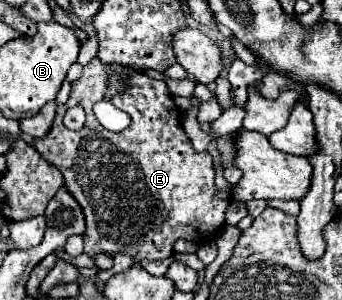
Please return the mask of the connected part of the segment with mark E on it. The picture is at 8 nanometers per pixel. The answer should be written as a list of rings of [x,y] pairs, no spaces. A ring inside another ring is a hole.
[[[95,58],[87,66],[83,66],[83,76],[77,80],[71,88],[71,98],[67,104],[57,106],[57,116],[51,132],[45,138],[35,140],[37,152],[65,178],[65,186],[71,192],[71,196],[79,202],[85,214],[85,254],[131,254],[137,260],[149,258],[149,260],[163,260],[173,254],[173,244],[177,240],[191,240],[191,242],[205,242],[207,236],[217,236],[219,230],[225,224],[225,210],[231,204],[231,194],[217,190],[215,186],[215,170],[211,164],[211,156],[207,152],[195,152],[191,146],[191,140],[187,138],[181,120],[179,110],[173,102],[173,96],[167,90],[167,84],[163,80],[153,80],[147,74],[135,72],[131,76],[131,90],[123,96],[113,96],[113,106],[121,108],[123,112],[131,114],[131,126],[121,132],[109,132],[105,130],[95,114],[93,104],[105,98],[107,92],[107,74],[105,66]],[[71,106],[83,106],[87,112],[87,122],[81,130],[73,132],[65,128],[63,116]]]

